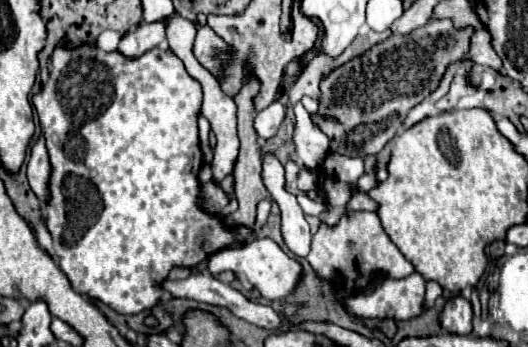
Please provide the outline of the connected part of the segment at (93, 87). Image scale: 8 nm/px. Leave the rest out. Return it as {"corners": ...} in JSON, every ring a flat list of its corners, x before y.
{"corners":[[61,38,51,54,51,72,47,84,41,86,41,90,33,96,33,106,37,108,37,116,41,122,41,130,47,142,49,160,51,160,51,176,47,182,49,198,45,202,45,226,51,232,53,238,53,250,57,254,57,264,61,272,67,276,71,288,91,300,99,300,107,304,109,308,121,312,121,314,137,314,151,306,155,306,163,296,163,282,171,268,193,268,199,262,205,262,211,254,231,246,231,244,251,244,257,240,257,234,261,226,267,222,271,204,269,200,261,200,257,204,257,216,253,226,227,226,225,218,219,214,211,214,201,206,203,194,201,194,201,182,199,182,199,170,203,166,203,152,199,146,199,134,197,134,197,116,201,110,201,84,191,78,183,66,183,62,171,54,163,52,159,48,151,48,145,54,137,58,127,58,119,50,105,52,95,42,83,42,79,46,69,46,67,38]]}

